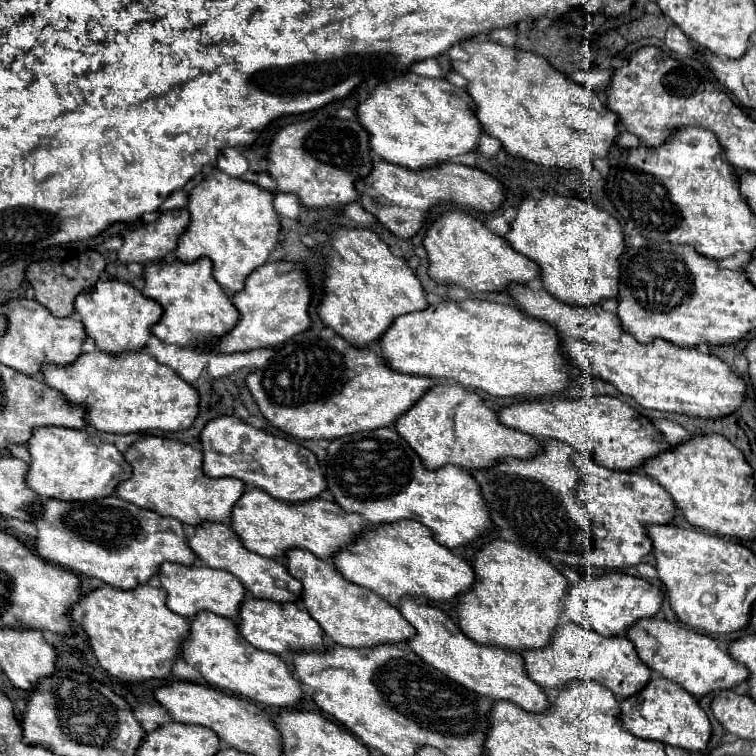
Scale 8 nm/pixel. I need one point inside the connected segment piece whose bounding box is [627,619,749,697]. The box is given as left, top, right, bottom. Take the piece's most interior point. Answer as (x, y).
(696, 662)

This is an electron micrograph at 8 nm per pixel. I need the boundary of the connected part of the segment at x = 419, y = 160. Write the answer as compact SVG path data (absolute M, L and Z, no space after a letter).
M415 73L377 85L369 99L359 105L357 119L369 131L371 149L379 157L415 171L475 151L483 133L465 89L451 85L447 79L429 79Z

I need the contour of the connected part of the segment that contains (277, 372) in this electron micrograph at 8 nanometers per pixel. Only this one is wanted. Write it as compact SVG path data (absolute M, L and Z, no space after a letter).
M295 337L281 345L273 359L261 369L253 371L247 377L247 387L257 401L265 419L269 419L275 427L285 431L297 439L339 439L345 435L353 435L359 431L371 431L381 427L391 427L397 417L413 407L425 391L435 385L429 377L407 375L391 369L381 355L371 349L357 349L343 337L335 337L331 341L321 339L305 339Z

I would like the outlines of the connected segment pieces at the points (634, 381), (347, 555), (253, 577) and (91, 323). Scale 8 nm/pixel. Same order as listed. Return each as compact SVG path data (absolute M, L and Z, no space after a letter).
M515 285L509 295L521 311L547 321L559 331L563 353L567 353L565 357L571 365L581 365L583 369L593 371L599 379L613 383L621 393L633 397L645 409L701 419L721 419L743 407L747 383L715 355L703 353L695 347L675 347L667 341L643 345L623 329L617 315L603 311L601 305L567 305L551 297L545 289L533 291L525 285Z
M409 519L389 525L371 525L363 537L339 551L333 563L347 581L371 589L397 607L401 597L425 597L437 603L453 603L463 591L471 589L475 579L475 571L465 559L439 545L431 529L423 523Z
M205 523L195 529L195 535L189 537L191 549L197 553L197 557L207 565L215 569L223 569L233 573L235 577L241 579L243 587L255 595L257 599L269 599L275 603L297 603L301 599L301 583L289 575L287 567L275 559L267 559L261 555L251 553L249 549L243 547L239 535L231 529L227 523Z
M99 281L93 291L81 293L75 299L75 311L81 315L87 335L95 339L95 345L109 355L141 351L151 337L151 325L155 325L163 313L153 299L147 299L125 281Z

